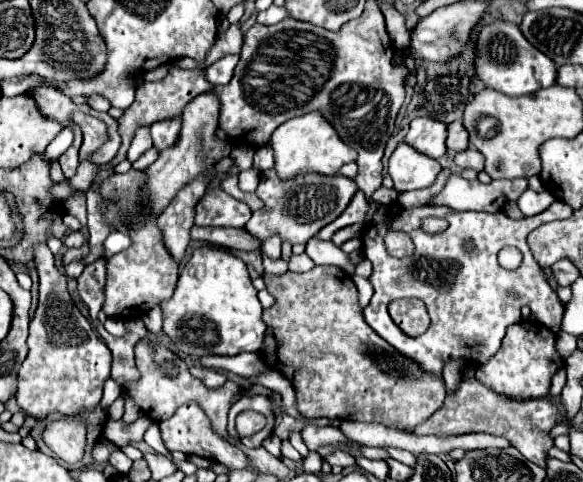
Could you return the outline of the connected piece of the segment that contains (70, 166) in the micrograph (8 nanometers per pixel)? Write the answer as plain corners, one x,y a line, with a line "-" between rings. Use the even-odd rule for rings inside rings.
73,124
73,130
75,130
75,142
73,142
73,146
59,158
59,164
61,164
61,170
63,170
65,178
75,176
77,166
79,166
79,148
81,148
81,142
83,142
81,130
79,130
77,124

